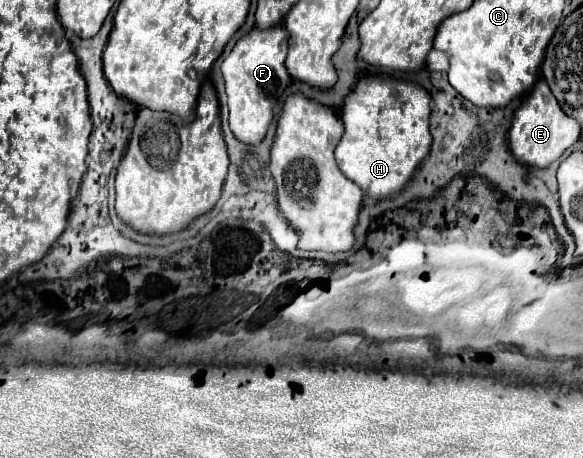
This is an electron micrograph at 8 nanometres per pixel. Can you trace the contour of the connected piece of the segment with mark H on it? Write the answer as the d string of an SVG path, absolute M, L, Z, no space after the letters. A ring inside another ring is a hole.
M389 77L359 79L355 89L347 95L341 107L345 133L335 149L335 157L339 169L355 181L367 197L379 201L399 193L427 157L431 149L431 107L427 113L425 103L429 101L431 97L421 85L393 81Z

